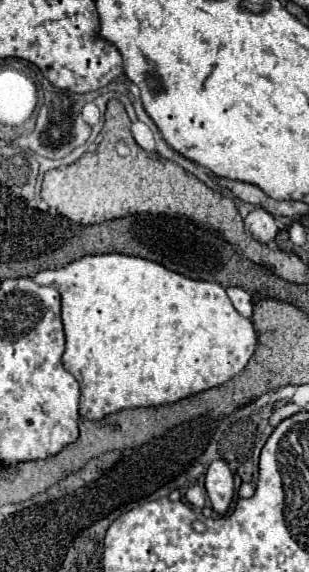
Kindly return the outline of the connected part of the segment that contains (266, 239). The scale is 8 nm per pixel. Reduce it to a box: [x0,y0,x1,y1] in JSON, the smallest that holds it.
[245,208,277,244]

